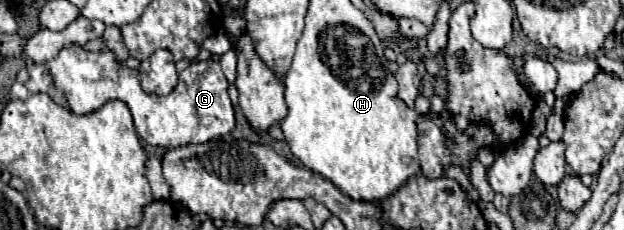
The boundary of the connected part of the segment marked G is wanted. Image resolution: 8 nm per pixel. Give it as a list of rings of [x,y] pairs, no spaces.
[[[70,45],[60,49],[60,53],[46,65],[48,75],[64,93],[72,113],[92,113],[106,101],[120,99],[134,113],[138,135],[150,145],[170,149],[188,143],[206,143],[234,129],[234,107],[228,97],[228,81],[220,69],[220,63],[214,59],[196,61],[186,67],[178,77],[178,85],[166,97],[146,93],[140,87],[138,71],[124,67],[110,49],[86,51],[82,45]]]

